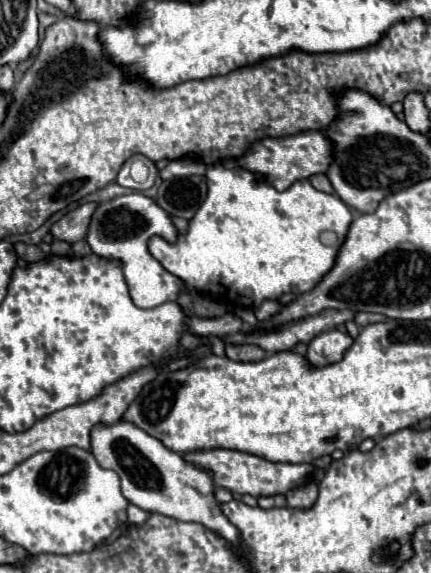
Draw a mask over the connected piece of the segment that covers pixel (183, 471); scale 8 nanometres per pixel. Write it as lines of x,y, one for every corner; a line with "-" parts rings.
119,420
113,426
95,426
91,432
91,452
103,468
115,470
119,474
121,492
131,504
149,512
167,514
169,518
181,522
203,524
213,534
223,538
233,552
241,556
247,554
249,548
243,546
241,532
227,520
227,516
221,510
221,504
215,498
211,470
187,462
181,454
169,450
161,440
149,436
147,432
139,430
137,426
125,420

